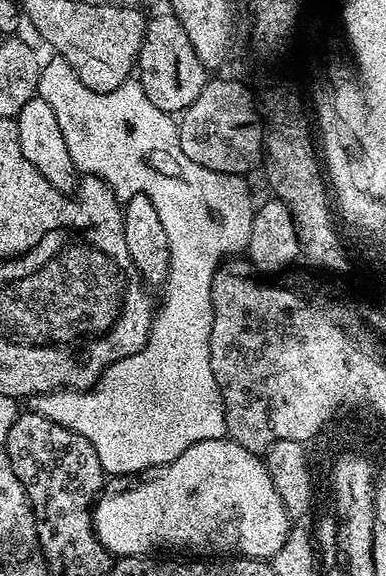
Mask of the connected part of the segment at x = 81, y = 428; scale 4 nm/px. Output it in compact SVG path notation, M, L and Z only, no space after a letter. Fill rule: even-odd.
M50 57L47 63L45 60L41 64L38 73L37 98L48 101L48 105L52 105L52 110L56 113L56 121L60 121L60 130L64 132L64 141L68 144L68 157L72 157L74 166L78 168L79 172L102 179L114 192L121 192L123 196L145 195L147 199L152 201L152 205L156 205L156 209L160 213L160 221L164 225L164 233L168 233L168 241L170 242L170 273L164 284L166 304L163 307L161 304L157 308L154 324L150 327L148 341L132 357L124 357L113 363L93 389L84 391L63 389L57 392L58 412L56 412L56 418L60 425L64 425L64 429L72 429L76 433L80 433L80 437L88 437L88 441L92 441L92 445L100 457L102 470L106 472L107 476L129 477L137 475L140 471L147 471L150 467L164 467L176 457L180 457L180 453L184 453L184 449L188 449L200 441L221 439L226 435L226 410L210 364L210 338L212 337L212 321L214 320L214 310L210 300L212 297L212 281L215 273L223 266L222 258L225 255L234 255L237 251L245 252L249 248L256 203L250 200L250 191L246 188L245 183L247 180L243 176L221 175L218 171L209 171L207 167L194 163L188 157L188 153L184 153L184 149L180 149L179 124L176 122L175 116L156 109L156 105L152 105L152 101L148 101L148 93L144 93L142 84L137 81L127 81L108 93L98 93L88 89L88 85L84 85L84 81L80 81L80 77L76 77L76 73L72 69L72 65L68 65L68 61ZM74 131L80 133L76 139L72 135Z

